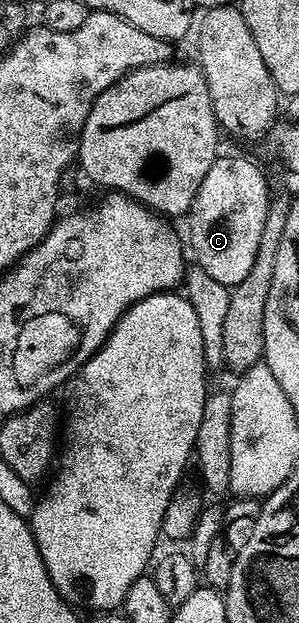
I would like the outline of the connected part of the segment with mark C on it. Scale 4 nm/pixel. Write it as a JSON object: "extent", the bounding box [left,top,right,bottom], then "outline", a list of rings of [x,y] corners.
{"extent":[189,155,270,288],"outline":[[[220,155],[203,178],[189,211],[189,238],[196,265],[228,288],[247,278],[259,250],[270,203],[267,180],[253,161]]]}

